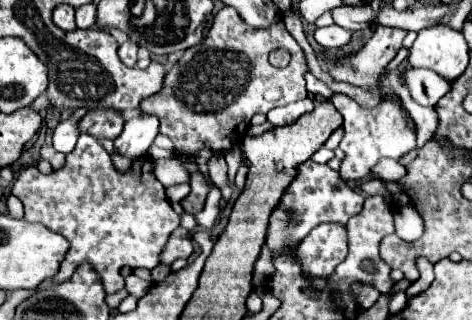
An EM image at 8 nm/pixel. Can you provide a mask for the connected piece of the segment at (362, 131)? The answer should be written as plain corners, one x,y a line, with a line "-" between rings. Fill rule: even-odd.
333,94
333,104
335,108
341,108
341,114
345,118
345,136
341,140
341,150
345,152
345,158
339,170
343,182
357,182
369,176
371,168
379,160
383,158
399,160
403,154
415,148
415,128
413,124
409,126
409,120
405,120
405,112
399,106
379,102
375,108
367,110
345,94

